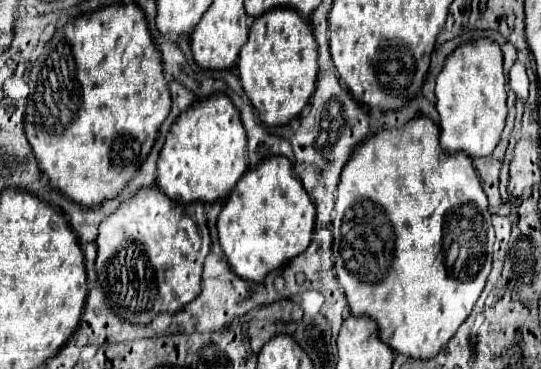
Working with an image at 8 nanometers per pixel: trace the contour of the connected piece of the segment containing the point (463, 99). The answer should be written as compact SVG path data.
M466 42L448 56L436 80L436 110L440 114L440 146L444 152L464 152L472 158L494 152L508 116L504 86L502 50L496 42Z

